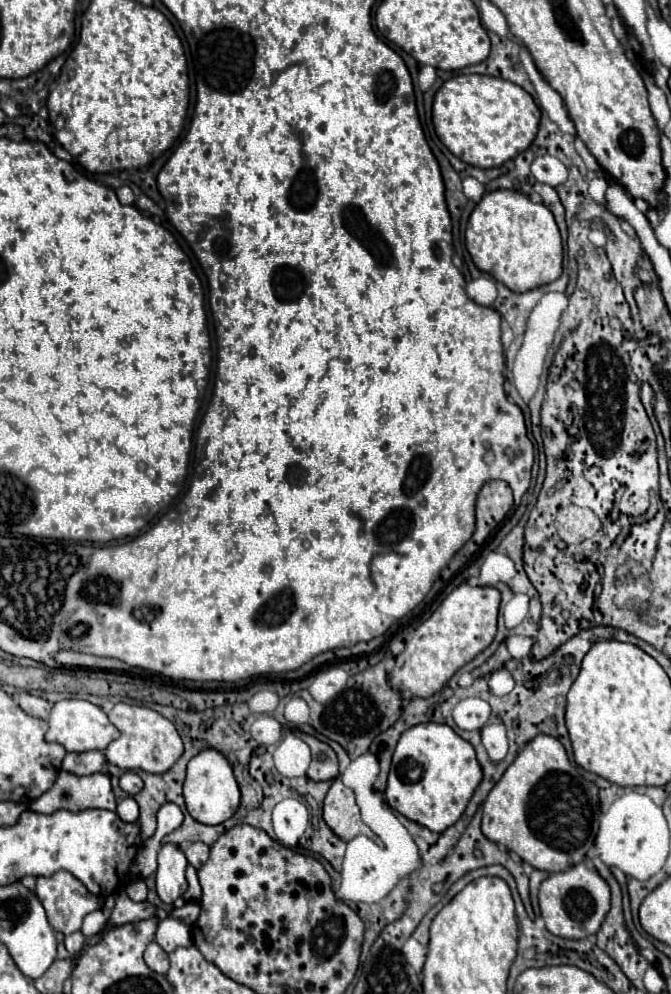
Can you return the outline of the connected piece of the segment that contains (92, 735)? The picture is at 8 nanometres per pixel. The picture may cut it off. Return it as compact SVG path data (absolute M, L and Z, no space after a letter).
M63 699L57 701L51 709L49 715L49 731L45 735L47 741L53 743L61 743L67 751L75 751L75 753L85 753L85 751L105 751L107 745L111 741L115 741L121 733L115 725L111 725L111 721L107 719L107 715L103 713L101 707L89 703L89 701L81 701L81 699Z

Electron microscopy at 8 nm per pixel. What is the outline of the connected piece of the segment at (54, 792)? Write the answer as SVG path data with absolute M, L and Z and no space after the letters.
M63 769L57 773L53 787L27 805L27 809L35 813L55 813L59 809L73 813L79 813L81 809L115 811L115 807L109 775L93 773L81 777L75 773L65 773Z

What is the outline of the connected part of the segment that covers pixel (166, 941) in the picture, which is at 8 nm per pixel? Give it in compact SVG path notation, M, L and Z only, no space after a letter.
M163 919L157 927L155 933L155 941L167 951L175 951L177 947L191 947L193 939L191 939L191 929L177 921L177 919Z

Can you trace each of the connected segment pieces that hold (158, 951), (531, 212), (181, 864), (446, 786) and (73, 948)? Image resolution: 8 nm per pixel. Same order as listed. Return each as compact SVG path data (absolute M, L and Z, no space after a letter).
M155 941L145 949L145 963L155 973L165 975L169 971L169 955Z
M513 189L491 191L477 203L467 223L465 245L477 269L491 273L497 281L501 281L505 287L517 293L525 293L529 289L547 285L559 279L563 272L563 241L553 213L543 203L533 203L527 195Z
M165 843L159 851L159 867L155 873L157 893L163 903L173 903L187 891L185 867L187 867L187 857L181 851L181 847Z
M421 723L407 729L397 743L385 797L391 809L431 831L441 833L463 815L481 779L483 769L469 741L461 739L449 725Z
M77 931L77 933L71 933L71 935L67 935L65 937L65 947L67 947L67 951L69 951L69 955L73 957L73 955L77 955L79 951L81 951L81 947L85 945L85 937L83 937L83 933L81 931Z

